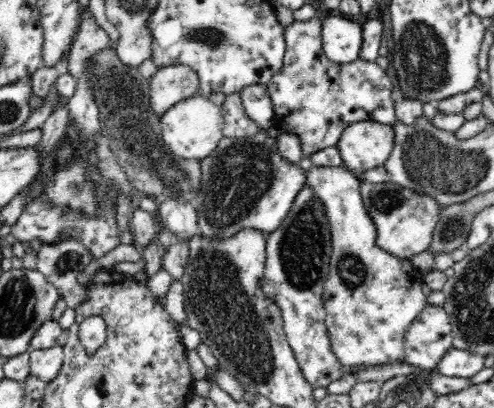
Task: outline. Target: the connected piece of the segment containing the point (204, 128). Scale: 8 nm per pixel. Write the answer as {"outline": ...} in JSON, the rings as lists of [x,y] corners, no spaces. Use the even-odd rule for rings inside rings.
{"outline":[[[198,94],[172,106],[160,120],[160,131],[165,145],[180,158],[206,158],[216,150],[222,140],[224,120],[221,108]]]}

